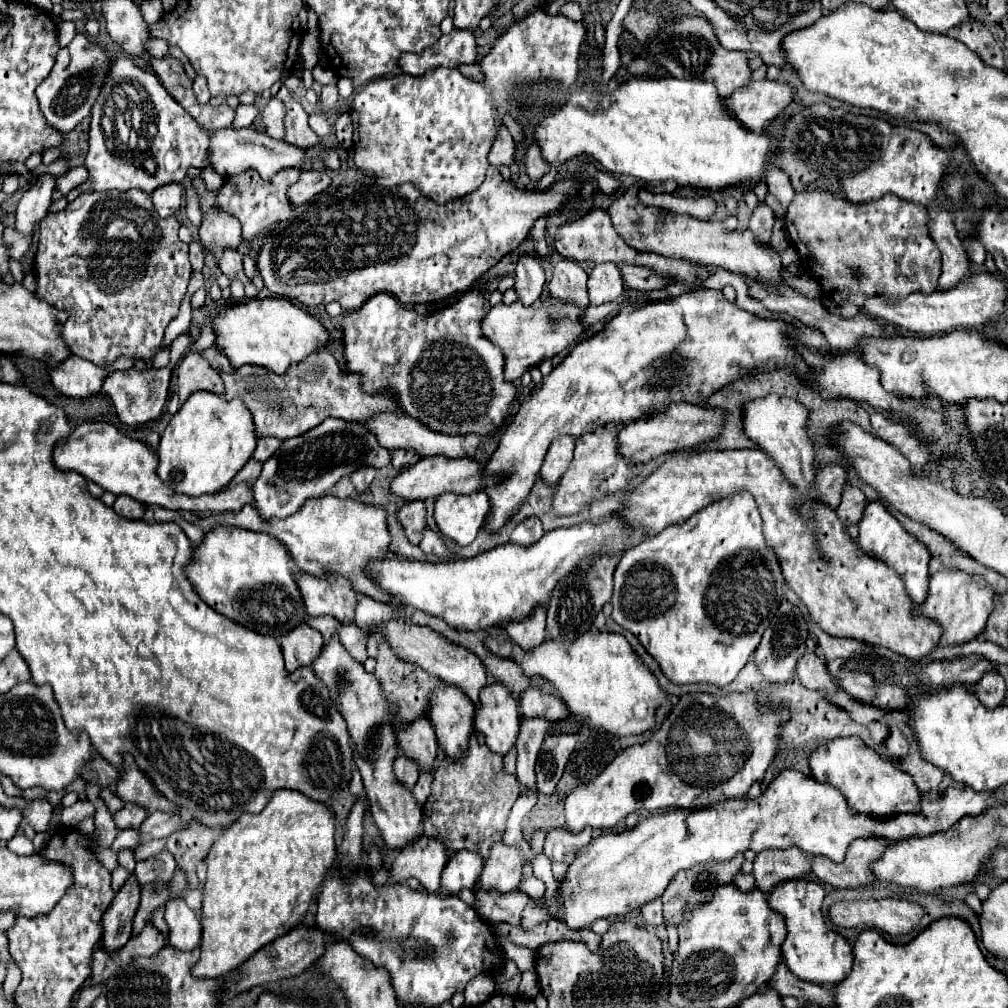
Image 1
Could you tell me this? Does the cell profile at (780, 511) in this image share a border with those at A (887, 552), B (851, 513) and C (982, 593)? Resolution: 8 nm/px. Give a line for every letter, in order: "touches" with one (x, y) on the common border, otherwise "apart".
A: touches (888, 567)
B: touches (839, 519)
C: touches (928, 619)

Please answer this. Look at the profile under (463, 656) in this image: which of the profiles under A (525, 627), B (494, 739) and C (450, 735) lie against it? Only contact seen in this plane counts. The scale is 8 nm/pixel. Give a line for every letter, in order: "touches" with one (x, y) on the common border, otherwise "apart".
A: apart
B: touches (479, 694)
C: touches (464, 693)

